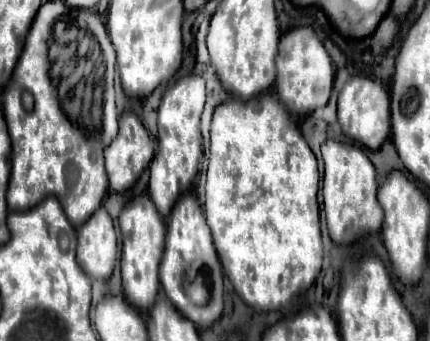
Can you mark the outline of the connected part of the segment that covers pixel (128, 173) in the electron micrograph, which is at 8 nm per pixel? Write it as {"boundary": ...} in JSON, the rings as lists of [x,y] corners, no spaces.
{"boundary":[[[123,112],[119,116],[119,134],[105,148],[105,168],[107,168],[107,176],[109,176],[109,190],[123,192],[123,190],[131,188],[137,182],[137,178],[141,176],[141,172],[147,169],[154,155],[155,141],[149,138],[141,120],[133,112]]]}

